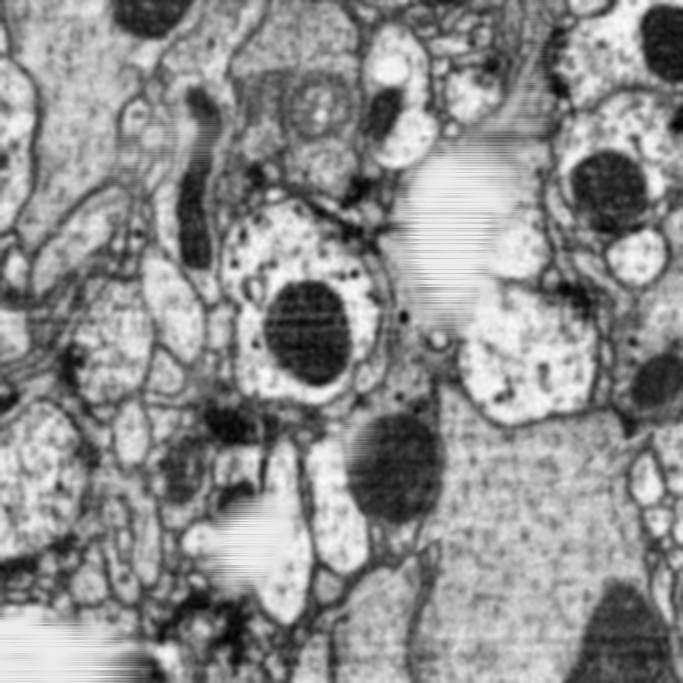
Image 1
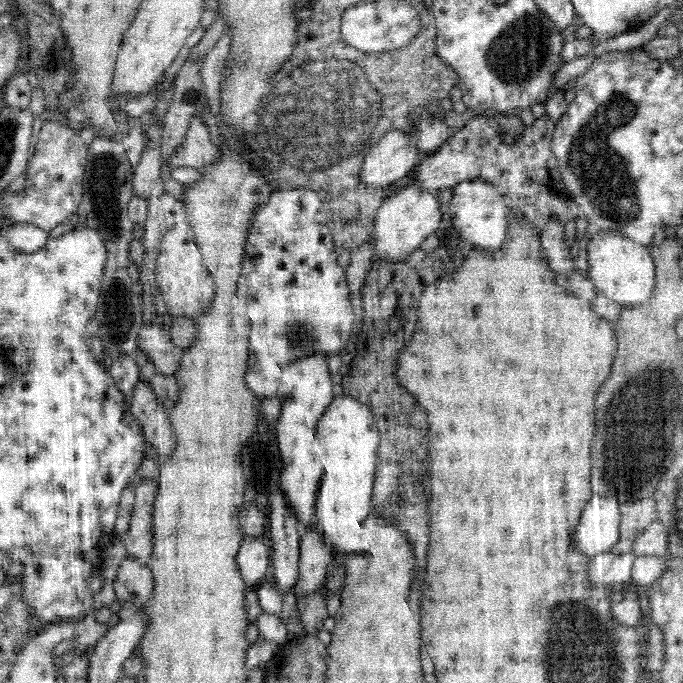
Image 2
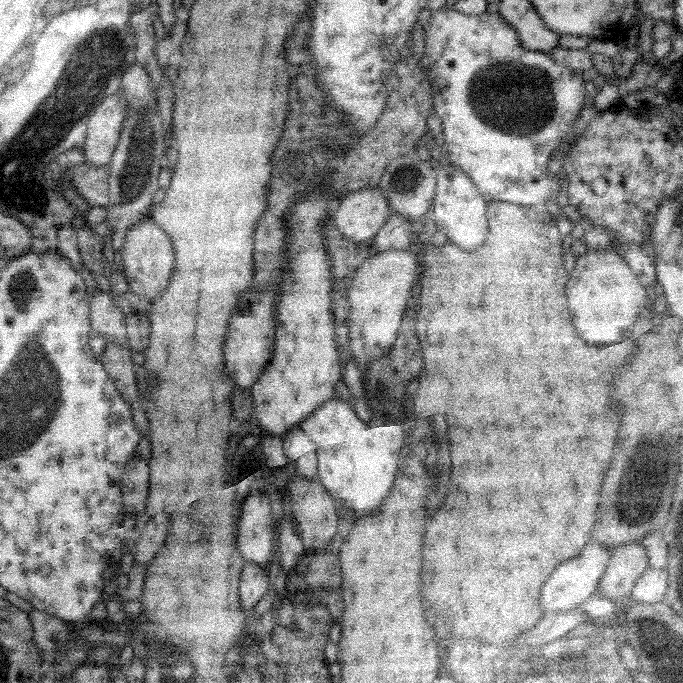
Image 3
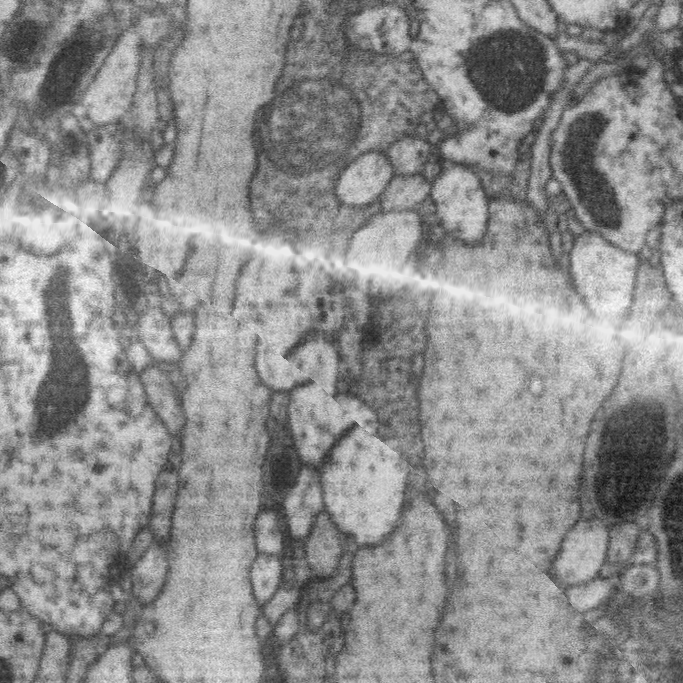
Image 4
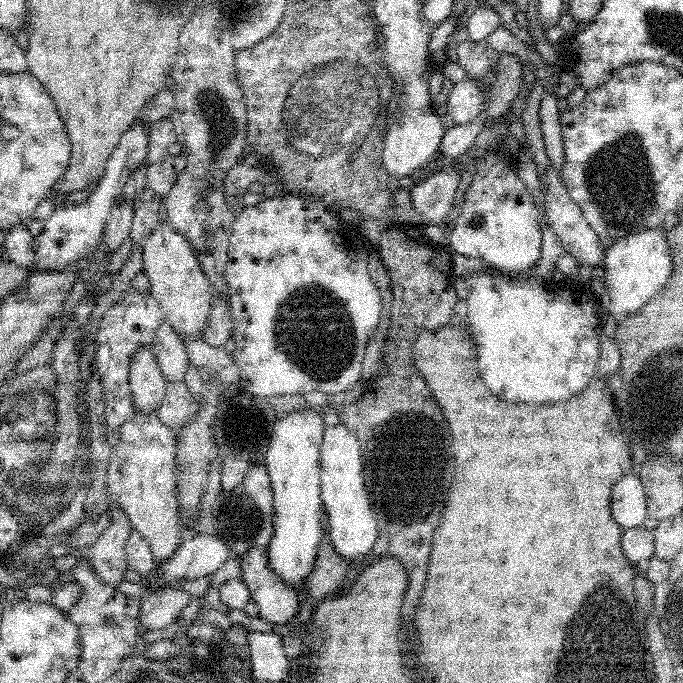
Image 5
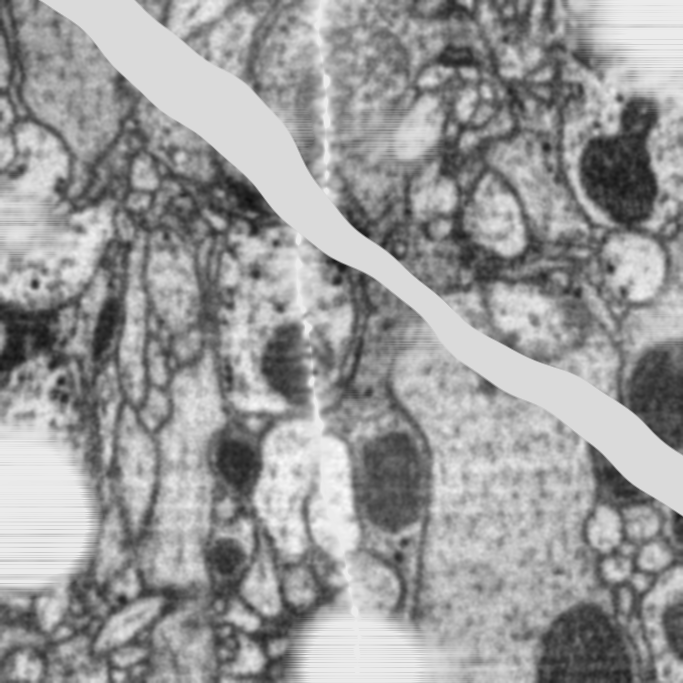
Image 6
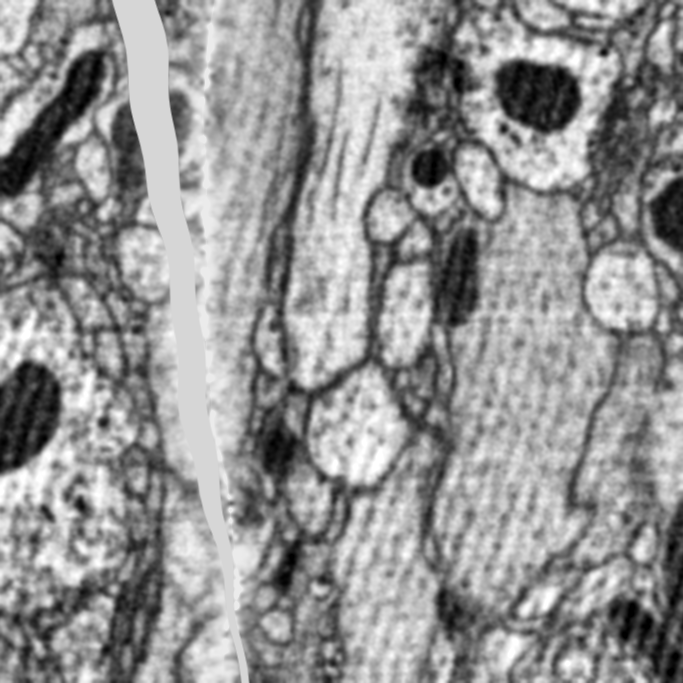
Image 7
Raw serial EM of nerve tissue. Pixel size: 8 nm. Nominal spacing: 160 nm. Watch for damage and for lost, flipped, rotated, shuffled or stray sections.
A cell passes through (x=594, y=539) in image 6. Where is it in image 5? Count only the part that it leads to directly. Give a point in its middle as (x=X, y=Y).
(x=629, y=504)

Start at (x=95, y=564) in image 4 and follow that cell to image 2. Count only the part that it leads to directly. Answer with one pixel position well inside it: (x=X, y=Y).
(x=59, y=447)

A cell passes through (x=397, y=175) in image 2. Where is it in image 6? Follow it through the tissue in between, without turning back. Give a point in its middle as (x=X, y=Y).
(x=424, y=125)

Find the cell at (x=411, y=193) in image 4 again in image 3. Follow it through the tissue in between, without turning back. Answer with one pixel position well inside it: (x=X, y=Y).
(x=395, y=234)

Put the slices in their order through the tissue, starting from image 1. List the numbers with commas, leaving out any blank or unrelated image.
1, 5, 6, 2, 4, 3, 7

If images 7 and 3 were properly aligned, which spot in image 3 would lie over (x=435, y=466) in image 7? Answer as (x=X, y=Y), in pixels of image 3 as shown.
(x=433, y=470)

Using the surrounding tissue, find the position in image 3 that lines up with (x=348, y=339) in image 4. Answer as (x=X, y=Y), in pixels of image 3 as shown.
(x=340, y=355)

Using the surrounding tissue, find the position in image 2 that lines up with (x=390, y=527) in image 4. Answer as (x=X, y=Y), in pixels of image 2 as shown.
(x=362, y=501)

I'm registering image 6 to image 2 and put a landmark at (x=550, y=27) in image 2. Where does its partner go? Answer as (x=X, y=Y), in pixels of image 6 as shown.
(x=565, y=24)

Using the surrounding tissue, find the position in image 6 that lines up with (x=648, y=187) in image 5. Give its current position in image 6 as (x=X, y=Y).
(x=650, y=177)

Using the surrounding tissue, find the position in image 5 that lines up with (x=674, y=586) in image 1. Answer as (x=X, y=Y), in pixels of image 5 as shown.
(x=662, y=592)

